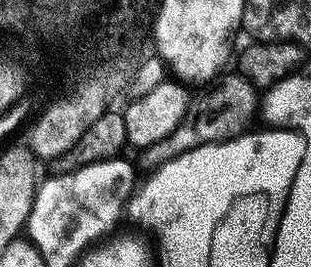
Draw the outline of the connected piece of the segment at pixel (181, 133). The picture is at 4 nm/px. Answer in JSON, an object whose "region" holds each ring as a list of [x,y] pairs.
{"region":[[[223,72],[205,87],[203,94],[195,93],[190,100],[188,112],[178,126],[172,128],[163,139],[156,140],[141,151],[142,162],[149,168],[163,166],[168,160],[180,156],[197,146],[209,146],[212,142],[225,142],[245,134],[251,129],[250,121],[256,118],[260,108],[259,91],[249,80],[237,72]]]}

